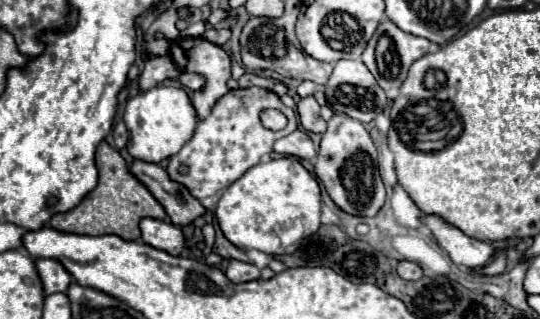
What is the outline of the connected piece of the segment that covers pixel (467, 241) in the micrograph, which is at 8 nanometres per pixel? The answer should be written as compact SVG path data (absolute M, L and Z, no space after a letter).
M421 215L425 227L429 227L435 243L451 257L451 261L465 269L479 269L493 257L493 245L467 237L461 229L445 223L439 215Z

